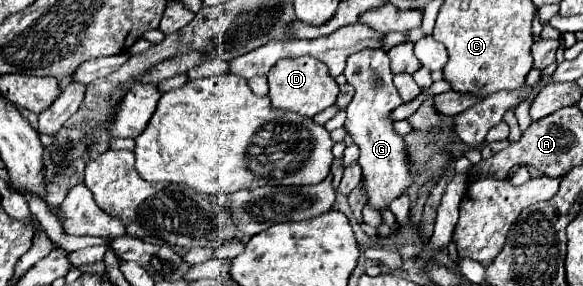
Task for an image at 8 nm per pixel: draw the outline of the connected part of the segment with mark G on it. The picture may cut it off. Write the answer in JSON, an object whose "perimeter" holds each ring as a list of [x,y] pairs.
{"perimeter":[[[363,49],[347,57],[347,65],[343,71],[347,83],[355,89],[351,103],[347,105],[347,121],[345,129],[351,135],[353,143],[359,147],[359,165],[363,169],[363,193],[367,203],[381,211],[387,209],[389,203],[401,197],[413,185],[413,171],[409,165],[407,145],[401,135],[393,129],[393,119],[389,117],[393,109],[397,109],[403,101],[393,85],[393,73],[389,69],[389,57],[383,49]]]}

